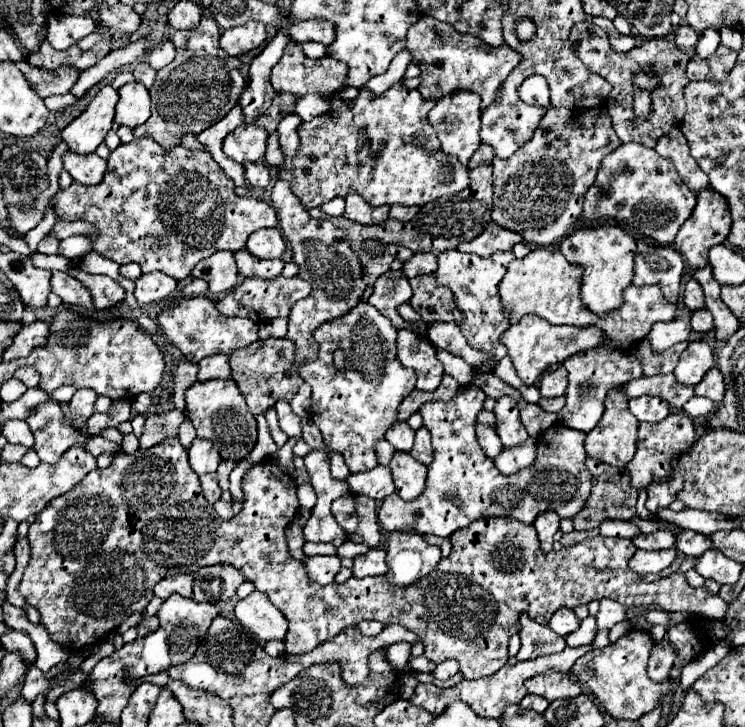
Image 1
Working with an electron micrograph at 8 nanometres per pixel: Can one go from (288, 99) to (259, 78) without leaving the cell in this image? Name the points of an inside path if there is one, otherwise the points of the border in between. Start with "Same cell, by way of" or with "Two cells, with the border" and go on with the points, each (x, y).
Two cells, with the border (253, 123), (258, 116), (266, 112), (277, 93)

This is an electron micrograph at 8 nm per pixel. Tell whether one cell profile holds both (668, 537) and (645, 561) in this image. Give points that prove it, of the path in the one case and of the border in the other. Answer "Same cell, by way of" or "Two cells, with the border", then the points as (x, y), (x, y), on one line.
Two cells, with the border (635, 549), (642, 549), (645, 551), (660, 551), (668, 548), (676, 549)

